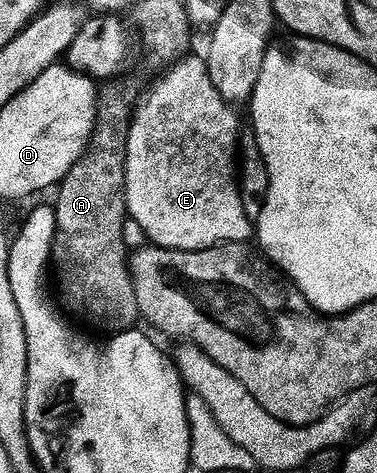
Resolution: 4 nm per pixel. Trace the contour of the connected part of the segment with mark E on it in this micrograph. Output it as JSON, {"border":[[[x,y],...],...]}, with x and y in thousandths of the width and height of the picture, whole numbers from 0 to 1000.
{"border":[[[493,116],[435,154],[438,161],[361,222],[358,243],[342,256],[342,290],[332,302],[332,436],[340,455],[395,497],[393,505],[422,524],[472,524],[475,529],[528,529],[562,516],[592,516],[599,507],[658,510],[666,499],[666,469],[645,444],[645,427],[634,419],[629,376],[634,370],[634,260],[631,230],[607,220],[570,190],[568,175],[549,156],[549,140],[531,116]]]}

